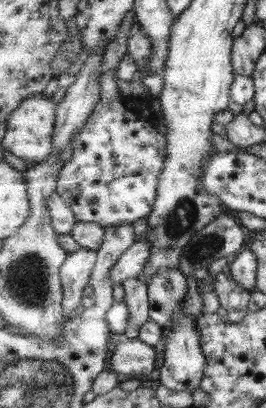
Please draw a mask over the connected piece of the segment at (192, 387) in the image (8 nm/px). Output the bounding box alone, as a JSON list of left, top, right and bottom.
[159,302,208,391]

